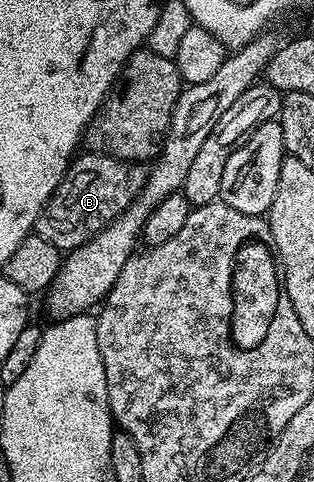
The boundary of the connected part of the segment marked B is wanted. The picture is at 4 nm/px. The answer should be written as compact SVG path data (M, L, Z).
M85 151L73 159L72 167L38 214L35 235L46 238L61 253L82 246L107 224L114 222L135 202L148 180L149 169L143 163L120 160L102 152Z

